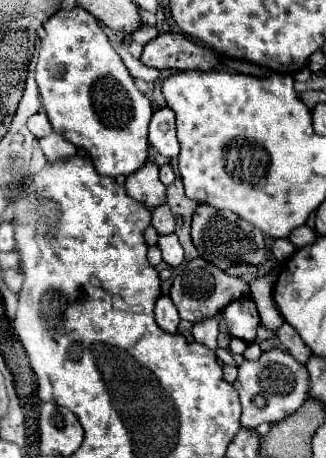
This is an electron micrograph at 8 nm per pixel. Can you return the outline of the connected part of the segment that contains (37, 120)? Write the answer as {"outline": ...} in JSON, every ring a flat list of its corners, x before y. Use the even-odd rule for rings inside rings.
{"outline":[[41,111,41,113,35,113,29,121,27,121,27,127,29,131,35,135,35,137,43,137,43,135,49,135,53,129,49,125,49,119,47,115]]}

